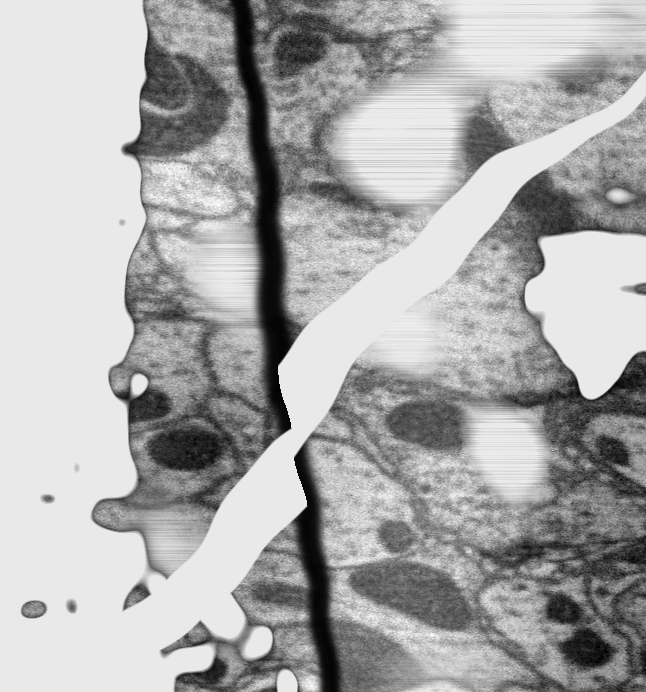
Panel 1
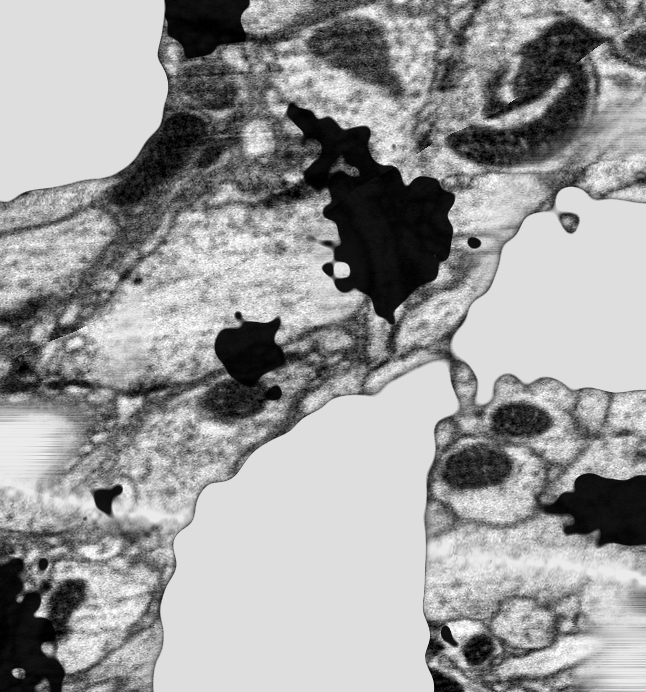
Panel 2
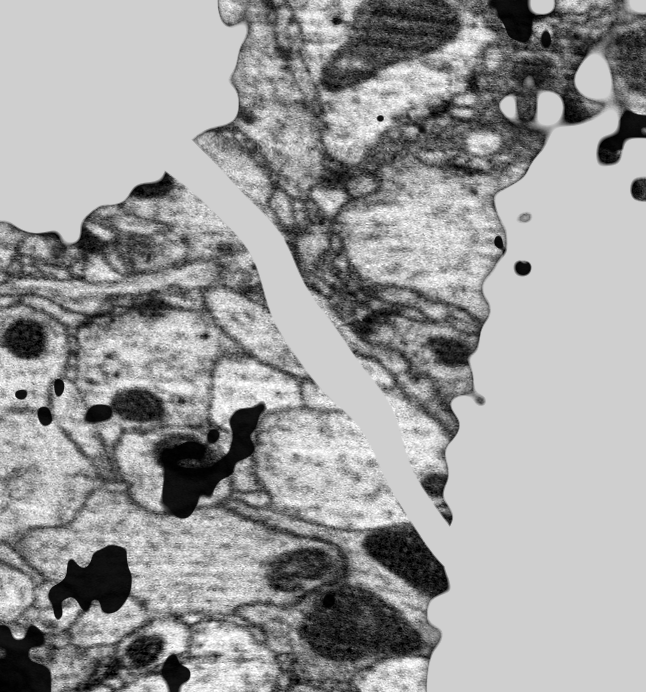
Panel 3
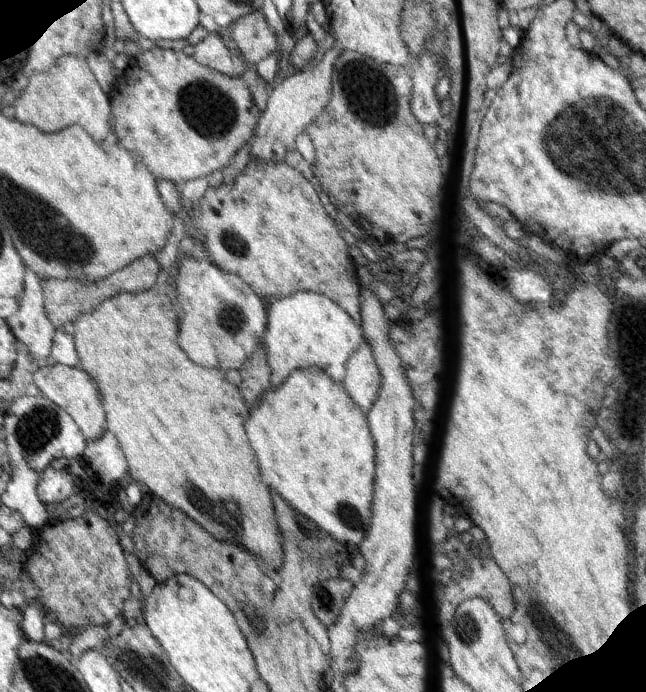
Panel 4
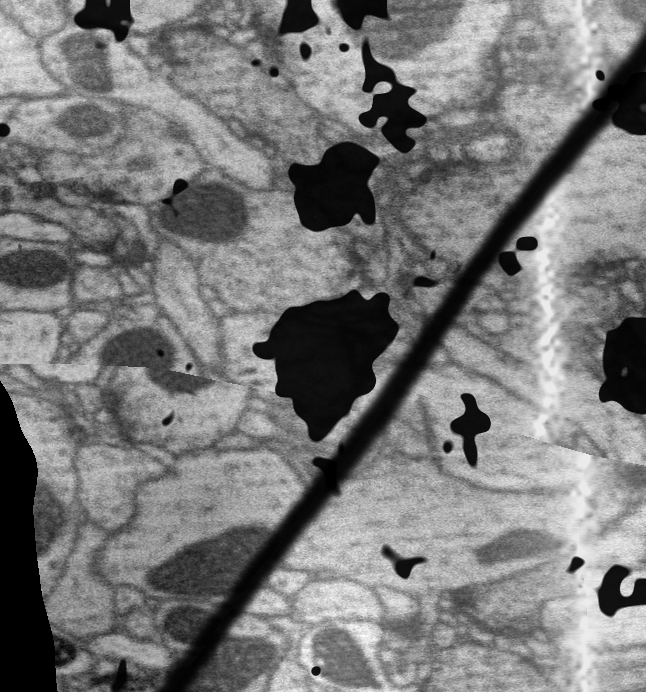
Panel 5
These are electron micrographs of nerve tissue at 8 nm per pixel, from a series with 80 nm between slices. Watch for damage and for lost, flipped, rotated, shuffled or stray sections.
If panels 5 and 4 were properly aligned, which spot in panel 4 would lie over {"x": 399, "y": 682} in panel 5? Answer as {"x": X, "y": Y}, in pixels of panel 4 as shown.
{"x": 43, "y": 497}

